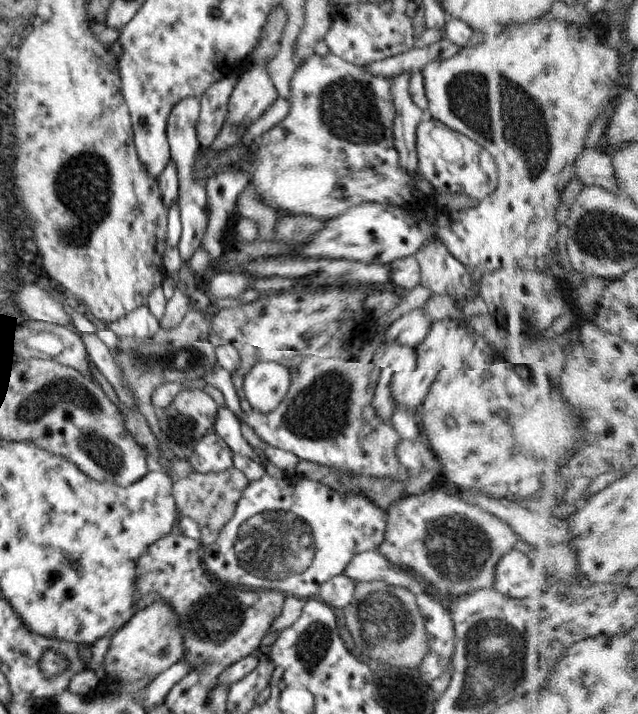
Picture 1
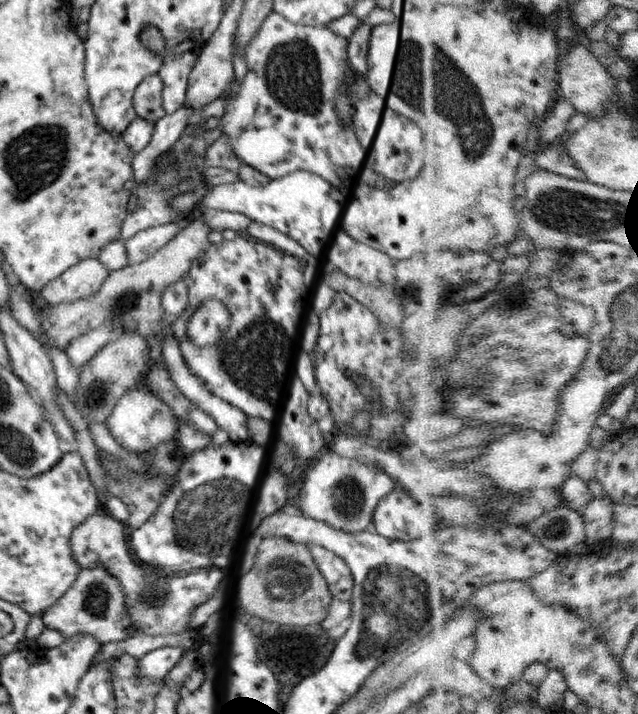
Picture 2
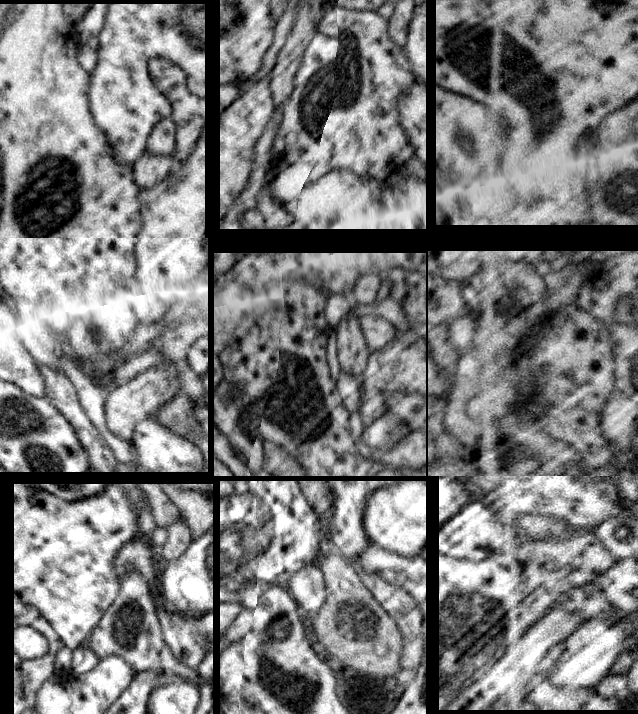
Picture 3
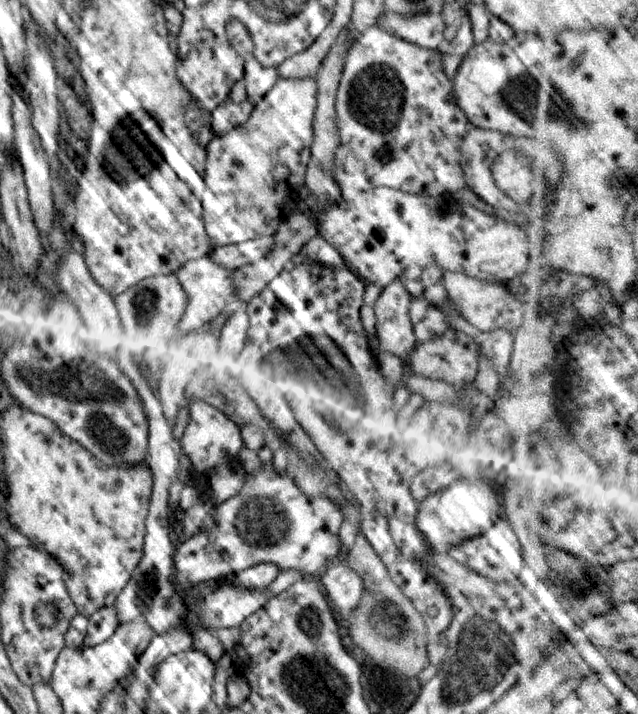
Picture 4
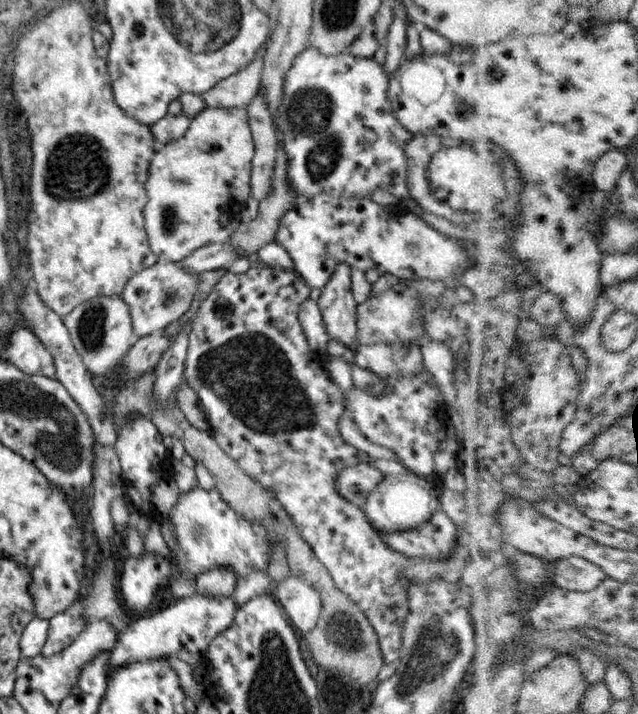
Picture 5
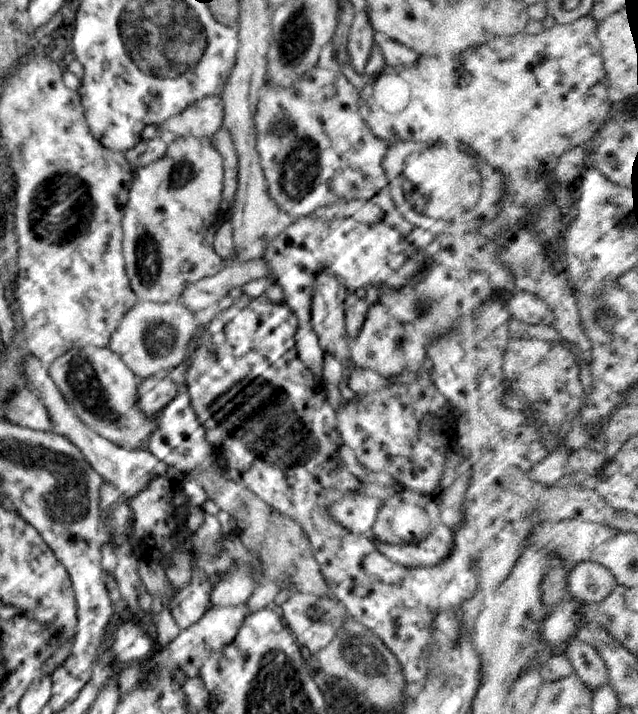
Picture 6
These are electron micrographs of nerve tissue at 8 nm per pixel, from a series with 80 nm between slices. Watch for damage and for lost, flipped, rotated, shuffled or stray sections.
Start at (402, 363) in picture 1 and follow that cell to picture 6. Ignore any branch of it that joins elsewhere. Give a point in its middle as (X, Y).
(328, 311)

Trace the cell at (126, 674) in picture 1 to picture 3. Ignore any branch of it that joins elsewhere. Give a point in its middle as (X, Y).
(131, 631)

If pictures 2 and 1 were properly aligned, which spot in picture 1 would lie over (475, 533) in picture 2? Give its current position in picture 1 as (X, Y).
(576, 589)

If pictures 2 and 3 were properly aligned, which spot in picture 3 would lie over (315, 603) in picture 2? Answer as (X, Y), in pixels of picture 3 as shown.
(386, 648)

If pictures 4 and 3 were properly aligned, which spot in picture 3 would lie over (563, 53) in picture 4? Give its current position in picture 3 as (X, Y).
(514, 14)

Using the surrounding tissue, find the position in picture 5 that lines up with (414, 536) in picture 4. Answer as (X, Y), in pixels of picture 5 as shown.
(358, 535)

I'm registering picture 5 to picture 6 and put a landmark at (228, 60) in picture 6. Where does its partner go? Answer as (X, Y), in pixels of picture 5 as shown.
(262, 42)

